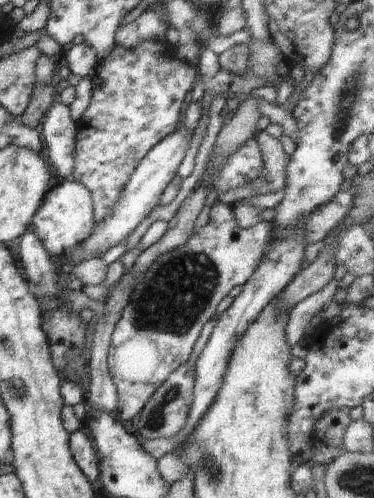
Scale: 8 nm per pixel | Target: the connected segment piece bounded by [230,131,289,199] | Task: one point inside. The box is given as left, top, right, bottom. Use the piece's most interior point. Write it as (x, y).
(275, 160)

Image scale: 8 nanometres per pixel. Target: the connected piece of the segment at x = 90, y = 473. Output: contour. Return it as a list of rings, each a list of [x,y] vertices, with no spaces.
[[[85,430],[68,433],[68,444],[71,448],[72,458],[87,476],[90,482],[94,482],[99,476],[99,462],[97,450],[90,435]]]

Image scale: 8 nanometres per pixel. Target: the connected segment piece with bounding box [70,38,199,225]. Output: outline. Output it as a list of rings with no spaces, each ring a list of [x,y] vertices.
[[[149,38],[131,49],[116,44],[107,57],[97,62],[94,72],[90,75],[93,84],[91,101],[76,121],[78,127],[75,134],[75,167],[70,180],[83,184],[90,191],[96,225],[111,214],[118,197],[144,156],[182,123],[182,104],[199,74],[198,67],[180,60],[174,52],[175,48],[167,43],[165,38]]]

